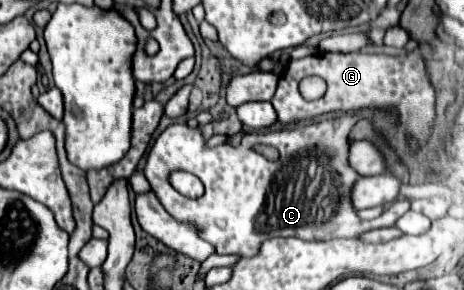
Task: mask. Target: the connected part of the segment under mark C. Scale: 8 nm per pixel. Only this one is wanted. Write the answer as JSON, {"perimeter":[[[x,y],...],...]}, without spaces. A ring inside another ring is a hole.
{"perimeter":[[[342,115],[336,119],[324,119],[312,125],[298,125],[294,129],[282,131],[268,131],[268,133],[246,133],[238,147],[228,143],[208,147],[206,137],[200,127],[190,129],[188,125],[170,125],[150,149],[148,163],[144,169],[146,179],[152,185],[152,191],[158,195],[164,209],[180,221],[196,223],[202,239],[214,245],[218,255],[242,255],[252,257],[260,243],[270,237],[298,237],[306,241],[328,241],[334,237],[356,237],[360,233],[378,229],[378,227],[392,227],[396,219],[406,213],[406,209],[390,209],[390,215],[380,215],[378,219],[364,221],[356,215],[354,205],[350,203],[350,187],[360,179],[360,175],[348,165],[348,151],[350,151],[350,131],[360,121],[358,115]],[[264,143],[278,149],[280,157],[276,161],[268,161],[260,153],[252,151],[252,145]],[[172,171],[188,171],[194,173],[206,187],[204,195],[196,201],[182,197],[170,185]]]}

